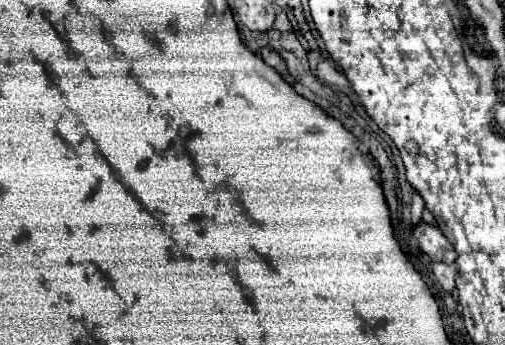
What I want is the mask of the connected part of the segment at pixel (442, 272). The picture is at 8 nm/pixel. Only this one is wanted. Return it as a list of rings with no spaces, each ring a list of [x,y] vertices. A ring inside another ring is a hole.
[[[434,263],[434,275],[438,283],[444,287],[444,291],[452,293],[454,291],[454,281],[456,281],[456,263]]]

